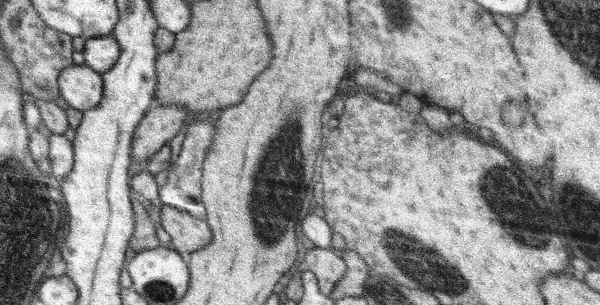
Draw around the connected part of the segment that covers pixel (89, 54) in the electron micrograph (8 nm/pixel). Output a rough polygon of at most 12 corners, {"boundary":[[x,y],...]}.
{"boundary":[[111,35],[87,39],[84,64],[107,72],[122,48]]}

